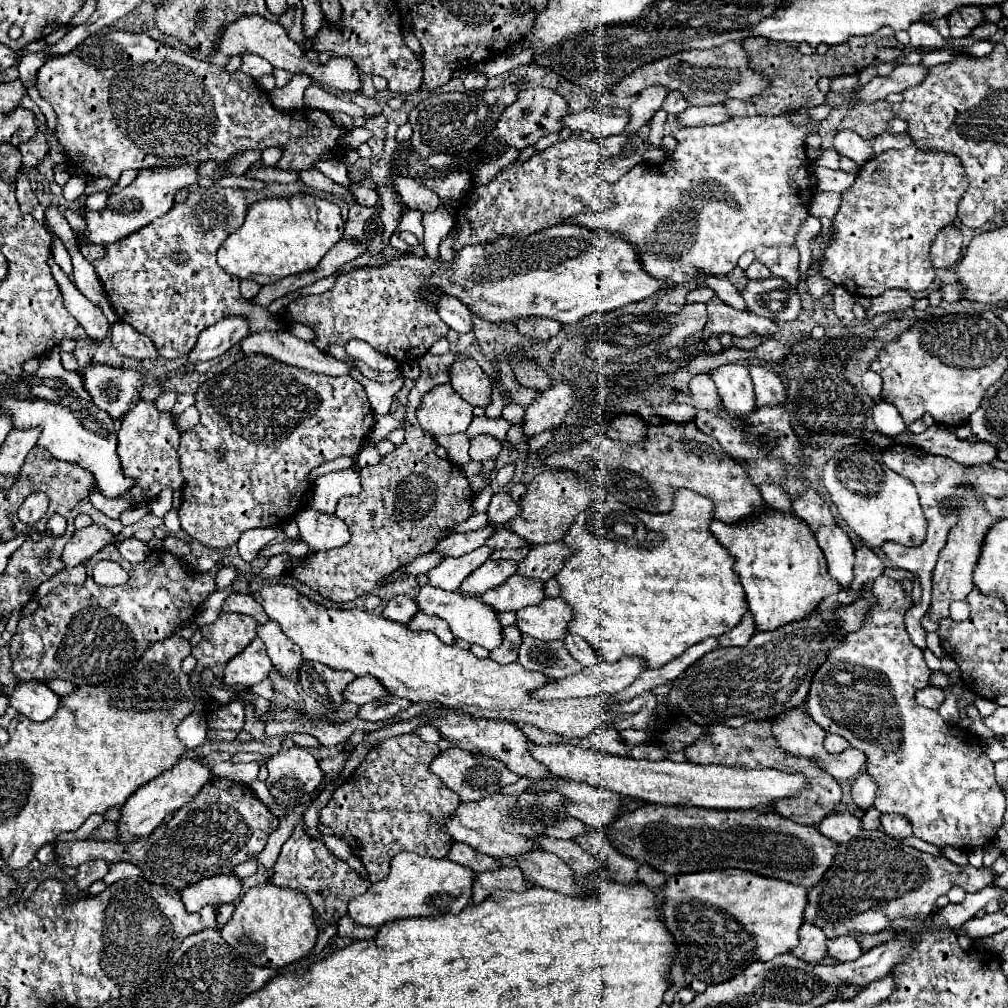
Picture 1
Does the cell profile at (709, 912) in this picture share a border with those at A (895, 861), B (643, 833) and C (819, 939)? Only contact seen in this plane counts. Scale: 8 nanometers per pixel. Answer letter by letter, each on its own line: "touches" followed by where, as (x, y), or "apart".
A: touches (806, 904)
B: touches (743, 870)
C: touches (798, 936)

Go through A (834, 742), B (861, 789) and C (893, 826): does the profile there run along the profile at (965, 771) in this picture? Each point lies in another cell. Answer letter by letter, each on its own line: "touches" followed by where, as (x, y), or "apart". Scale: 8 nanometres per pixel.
A: touches (841, 736)
B: touches (875, 784)
C: touches (903, 816)

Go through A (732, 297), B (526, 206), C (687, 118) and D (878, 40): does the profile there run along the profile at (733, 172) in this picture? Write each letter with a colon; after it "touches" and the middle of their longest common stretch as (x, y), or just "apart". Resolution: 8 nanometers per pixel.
A: touches (711, 275)
B: touches (597, 211)
C: touches (707, 124)
D: touches (766, 115)

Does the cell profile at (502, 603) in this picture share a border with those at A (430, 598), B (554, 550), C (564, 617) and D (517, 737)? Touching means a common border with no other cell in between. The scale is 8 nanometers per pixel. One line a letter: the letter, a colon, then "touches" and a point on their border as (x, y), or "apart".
A: touches (488, 604)
B: touches (529, 577)
C: touches (529, 605)
D: apart

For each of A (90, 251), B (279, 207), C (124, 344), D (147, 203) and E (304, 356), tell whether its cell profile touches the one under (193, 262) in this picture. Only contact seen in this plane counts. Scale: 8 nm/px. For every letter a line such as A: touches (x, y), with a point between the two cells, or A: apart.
A: touches (103, 257)
B: touches (223, 241)
C: touches (141, 334)
D: touches (141, 228)
E: touches (267, 330)

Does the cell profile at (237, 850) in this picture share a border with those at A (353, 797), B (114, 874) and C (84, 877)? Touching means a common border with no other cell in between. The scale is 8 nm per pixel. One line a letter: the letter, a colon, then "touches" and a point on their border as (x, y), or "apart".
A: apart
B: touches (128, 862)
C: touches (94, 860)

